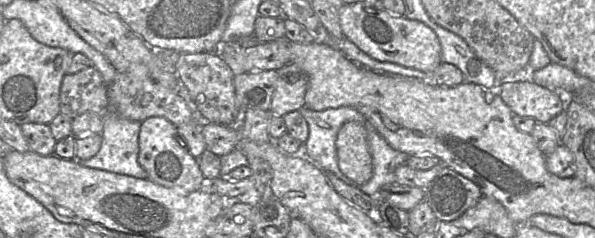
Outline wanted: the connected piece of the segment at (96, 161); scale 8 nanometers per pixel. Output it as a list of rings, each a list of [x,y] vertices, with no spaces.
[[[108,110],[102,117],[102,144],[92,158],[79,161],[83,166],[148,179],[138,162],[141,122],[131,121]]]

